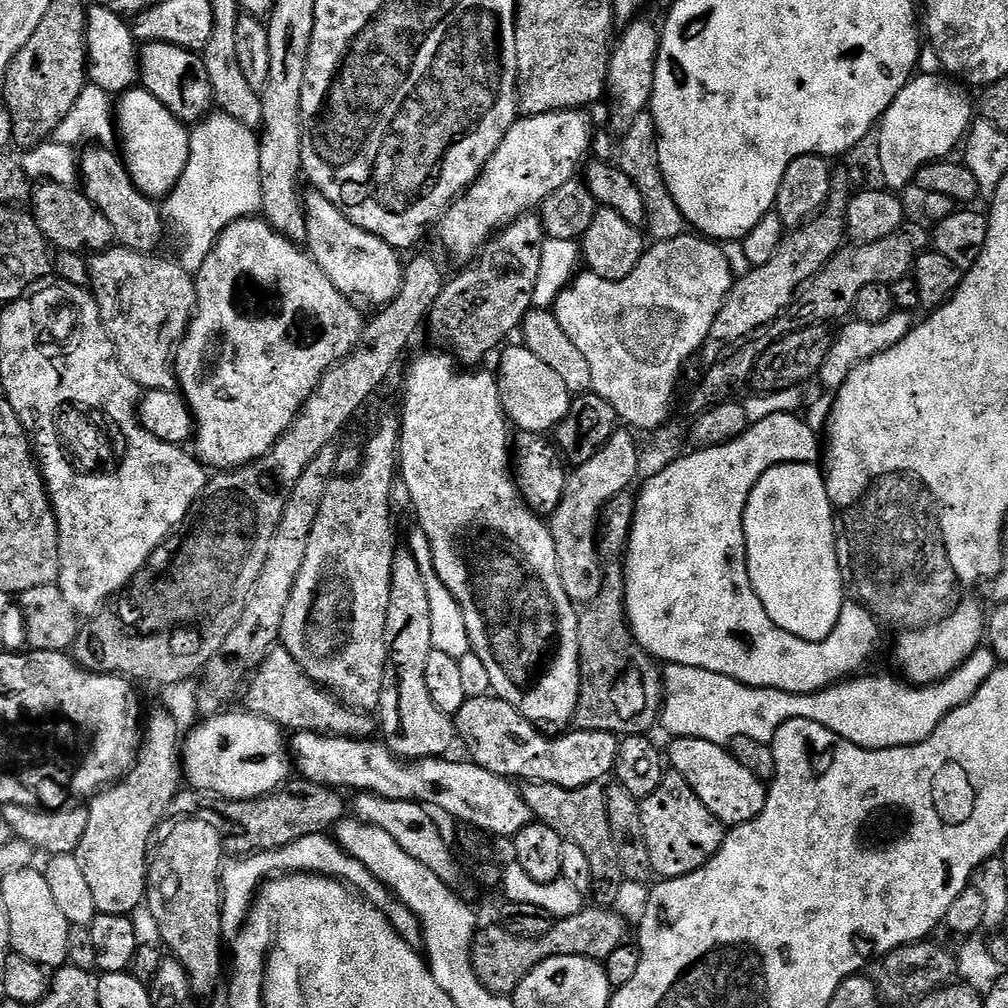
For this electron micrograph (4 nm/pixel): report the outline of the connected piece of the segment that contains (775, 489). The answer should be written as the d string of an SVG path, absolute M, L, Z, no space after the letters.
M777 464L755 484L743 516L747 572L770 620L803 641L824 641L846 603L836 542L836 510L816 464Z

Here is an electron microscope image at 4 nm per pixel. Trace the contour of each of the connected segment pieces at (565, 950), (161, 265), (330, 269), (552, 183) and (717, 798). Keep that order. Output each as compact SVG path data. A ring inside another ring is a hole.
M585 906L578 914L570 914L570 918L556 920L552 928L538 938L518 938L499 926L481 927L472 944L472 965L486 990L511 997L534 966L555 956L577 956L608 962L619 948L626 928L627 921L608 906Z
M112 246L107 251L95 253L88 260L92 275L90 291L96 298L102 322L110 342L114 342L116 356L126 374L144 390L173 390L177 387L174 353L184 333L188 331L196 311L196 281L193 273L181 268L179 263L155 260L157 257L143 252L132 252L123 246Z
M318 190L305 191L304 213L307 251L318 262L318 266L322 266L326 278L334 282L336 289L356 302L365 300L375 306L390 304L404 285L405 265L402 260L400 264L401 253L373 232L362 230L362 226L350 222L348 215Z
M566 108L561 112L547 112L537 116L521 115L515 120L498 150L494 150L494 154L484 163L479 178L469 186L467 192L456 197L456 201L438 221L440 240L444 243L445 250L460 263L460 266L471 265L484 245L501 228L506 228L518 217L539 209L547 196L558 190L558 186L577 179L589 155L588 147L592 144L592 124L588 121L587 114L584 110Z
M677 736L671 743L668 750L666 748L666 760L671 771L682 774L682 778L686 778L694 794L702 798L706 810L710 810L710 814L714 814L721 824L747 826L751 820L758 818L758 814L762 814L768 801L768 788L765 781L750 774L750 770L746 770L742 762L734 759L725 745L685 736Z

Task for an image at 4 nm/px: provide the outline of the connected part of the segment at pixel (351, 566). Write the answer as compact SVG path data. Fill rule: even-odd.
M392 412L382 413L368 445L363 445L363 467L355 474L337 475L330 482L326 498L322 498L322 510L314 518L314 530L310 530L306 562L298 570L290 602L286 602L286 614L282 614L279 643L290 650L315 684L329 689L333 696L357 710L379 709L380 695L390 672L386 614L390 610L392 567L398 551L392 533L392 487L398 484L400 422L397 413L396 416Z

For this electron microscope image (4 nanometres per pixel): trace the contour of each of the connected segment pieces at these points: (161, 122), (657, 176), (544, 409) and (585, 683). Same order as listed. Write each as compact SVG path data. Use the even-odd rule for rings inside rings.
M142 86L128 89L119 97L114 108L114 119L118 133L119 147L124 147L122 159L128 168L130 178L136 181L138 190L148 192L150 186L140 177L140 172L135 168L136 160L140 164L168 164L172 173L165 184L156 188L155 195L160 198L167 197L174 190L178 178L182 178L182 170L186 170L186 162L190 158L190 128L183 120L178 119L154 94L150 94Z
M651 111L638 114L630 125L630 130L622 133L620 144L620 160L618 166L626 174L630 174L630 180L638 186L644 203L644 215L646 217L646 232L653 241L673 240L685 235L686 221L682 210L678 208L678 202L674 200L666 178L660 169L658 154L656 153L656 123Z
M523 344L509 346L501 351L500 368L496 372L505 415L519 431L549 433L569 413L574 396L556 370L532 350Z
M609 567L598 598L579 613L580 694L574 721L582 731L613 732L620 738L651 733L664 706L661 665L634 638L625 602L623 567Z

